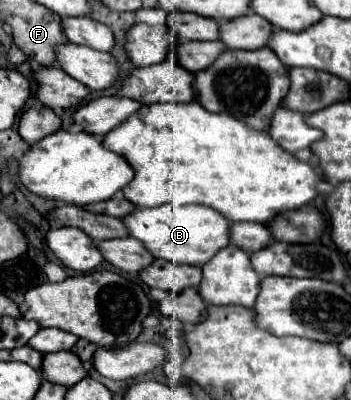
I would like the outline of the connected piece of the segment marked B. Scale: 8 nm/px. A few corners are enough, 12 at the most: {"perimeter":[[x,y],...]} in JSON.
{"perimeter":[[206,205],[134,209],[130,235],[156,259],[202,267],[230,245]]}

